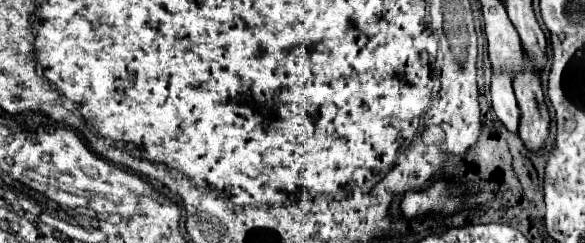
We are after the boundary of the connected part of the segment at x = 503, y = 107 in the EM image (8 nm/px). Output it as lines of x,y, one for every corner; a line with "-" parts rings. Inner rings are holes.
506,72
492,74
490,94
492,94
492,108
494,108
496,116
504,122
504,126
510,132
516,132
516,126
518,126
516,98
512,94
512,80

